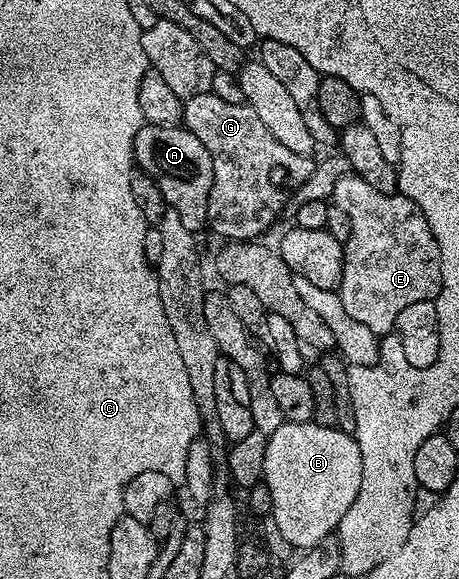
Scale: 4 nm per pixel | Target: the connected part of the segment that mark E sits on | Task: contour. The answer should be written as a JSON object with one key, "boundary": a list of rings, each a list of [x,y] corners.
{"boundary":[[[349,173],[334,185],[331,202],[346,213],[346,217],[350,217],[350,237],[343,243],[342,281],[338,288],[342,309],[346,309],[354,321],[366,325],[366,329],[373,331],[376,336],[384,337],[387,331],[393,330],[398,313],[402,313],[406,305],[414,305],[414,301],[435,300],[440,292],[442,269],[438,241],[434,241],[430,225],[414,201],[399,193],[378,193],[357,175]]]}

